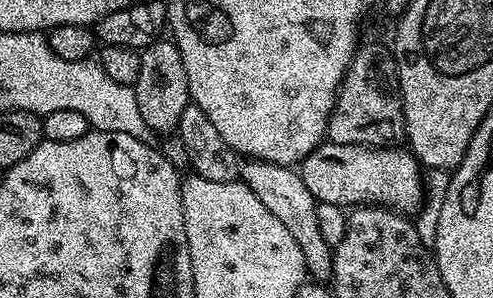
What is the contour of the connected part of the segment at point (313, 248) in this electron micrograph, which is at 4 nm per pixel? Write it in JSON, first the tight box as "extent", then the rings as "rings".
{"extent":[240,159,333,281],"rings":[[[262,159],[244,160],[240,164],[240,182],[245,183],[283,221],[283,225],[295,237],[295,245],[303,249],[303,261],[306,272],[314,280],[329,281],[333,277],[333,248],[323,241],[323,233],[319,233],[319,219],[317,217],[317,198],[303,185],[300,170],[293,167],[275,165],[274,162],[264,162]]]}

